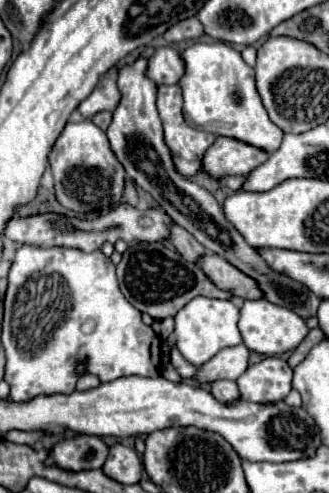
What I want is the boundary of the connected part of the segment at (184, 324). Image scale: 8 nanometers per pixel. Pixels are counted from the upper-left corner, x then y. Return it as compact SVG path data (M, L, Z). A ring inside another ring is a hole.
M195 297L175 315L175 331L173 331L175 345L189 363L193 363L195 367L201 367L217 351L231 345L239 345L243 341L237 321L239 321L239 307L235 305L233 299Z

